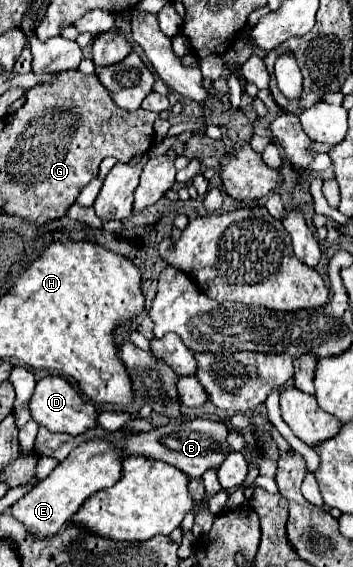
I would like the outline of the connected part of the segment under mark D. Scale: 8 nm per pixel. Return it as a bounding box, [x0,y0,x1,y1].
[30,376,98,436]

